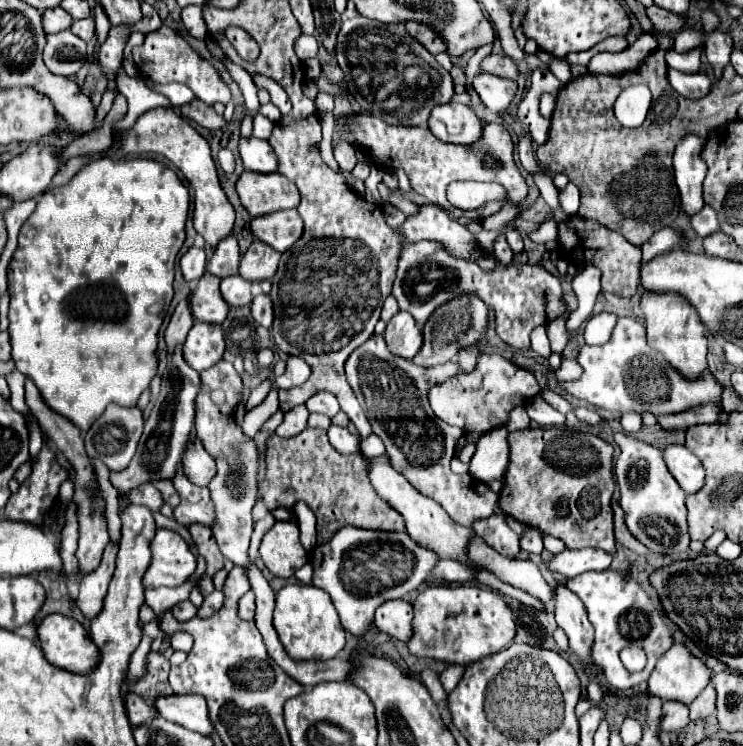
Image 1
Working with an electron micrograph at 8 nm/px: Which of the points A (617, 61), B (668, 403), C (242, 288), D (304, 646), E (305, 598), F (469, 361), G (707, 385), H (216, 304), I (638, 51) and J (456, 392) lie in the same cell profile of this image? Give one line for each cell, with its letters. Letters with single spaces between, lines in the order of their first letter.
A I
B G
C
D E
F
H
J

